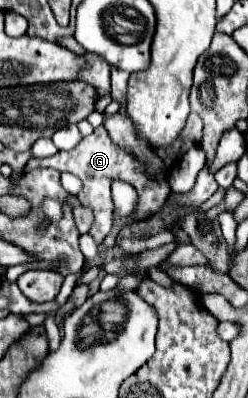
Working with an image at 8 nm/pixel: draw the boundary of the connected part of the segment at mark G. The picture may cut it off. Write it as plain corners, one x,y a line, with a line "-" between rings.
104,126
94,128
94,132
90,136
84,136
82,142
70,152
58,152
50,158
32,158
28,162
28,168
44,168
44,166
52,166
58,172
70,172
82,180
82,190
78,194
78,200
82,206
88,206
94,212
94,226
91,227
89,234
96,244
100,244
112,228
112,198
110,198
112,180
120,178
124,182
130,182
142,196
142,210
144,210
144,184
154,184
154,178
146,174
146,166
136,156
112,144

